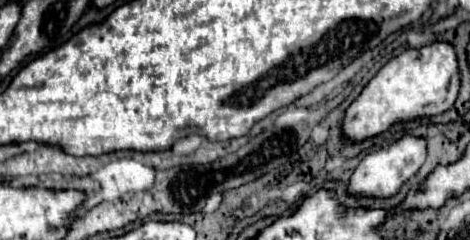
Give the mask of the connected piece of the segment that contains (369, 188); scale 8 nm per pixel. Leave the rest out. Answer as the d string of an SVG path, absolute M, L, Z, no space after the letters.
M404 134L396 142L392 142L386 150L380 148L362 158L362 162L358 164L358 168L354 170L354 174L350 178L348 192L362 194L362 196L378 196L378 198L394 196L400 190L400 186L418 172L418 168L426 160L426 154L428 154L426 138L414 136L414 134Z

